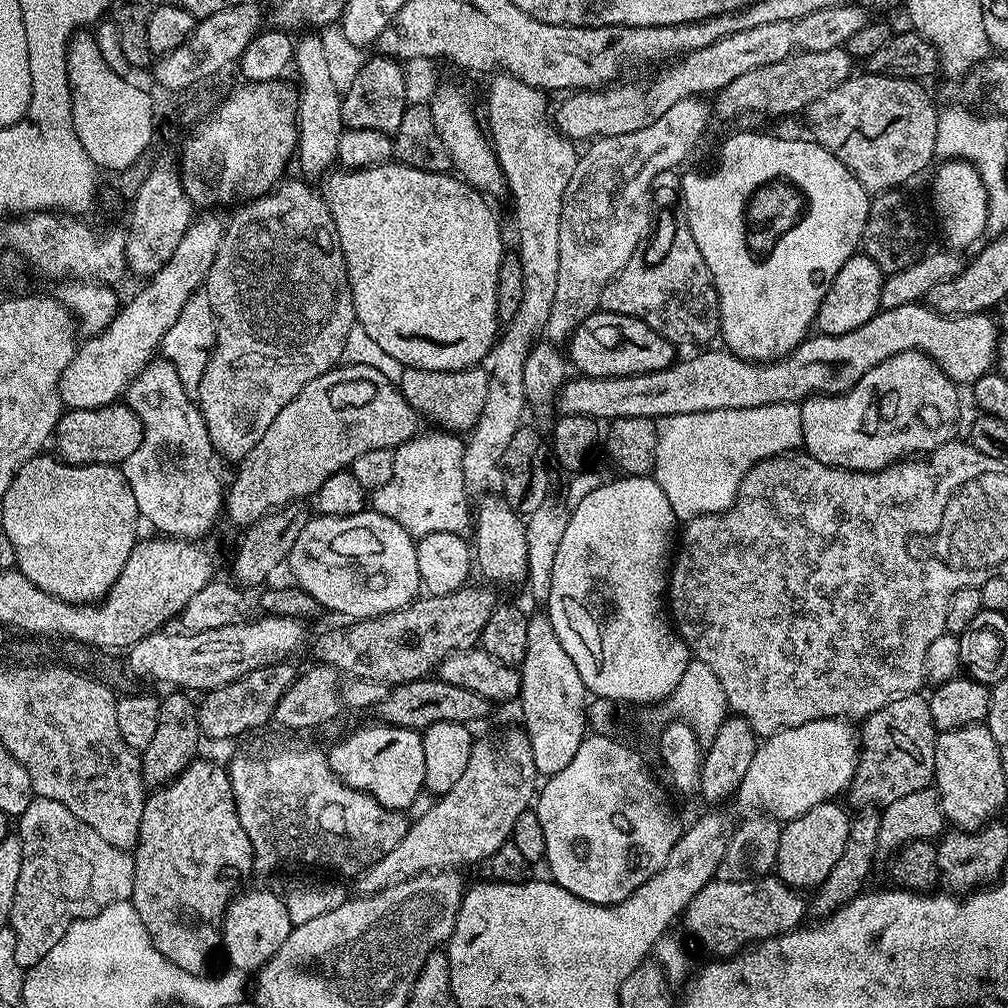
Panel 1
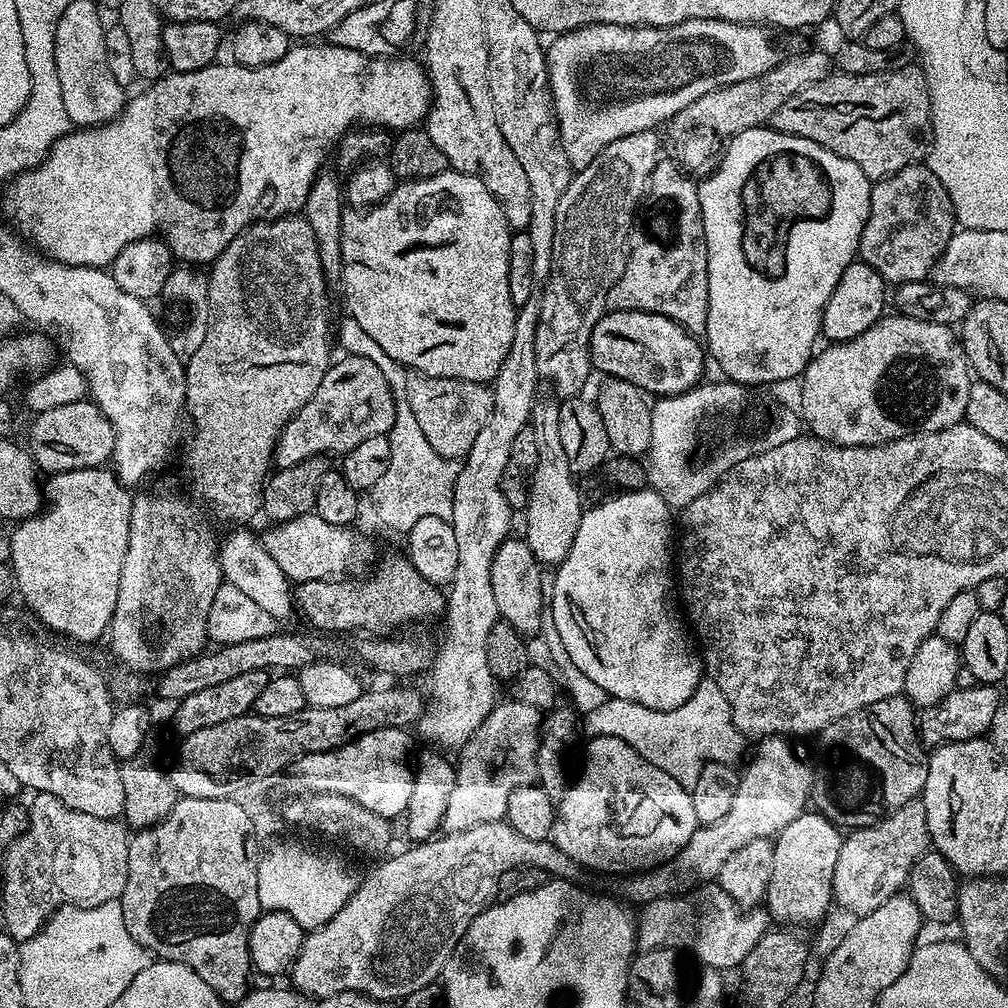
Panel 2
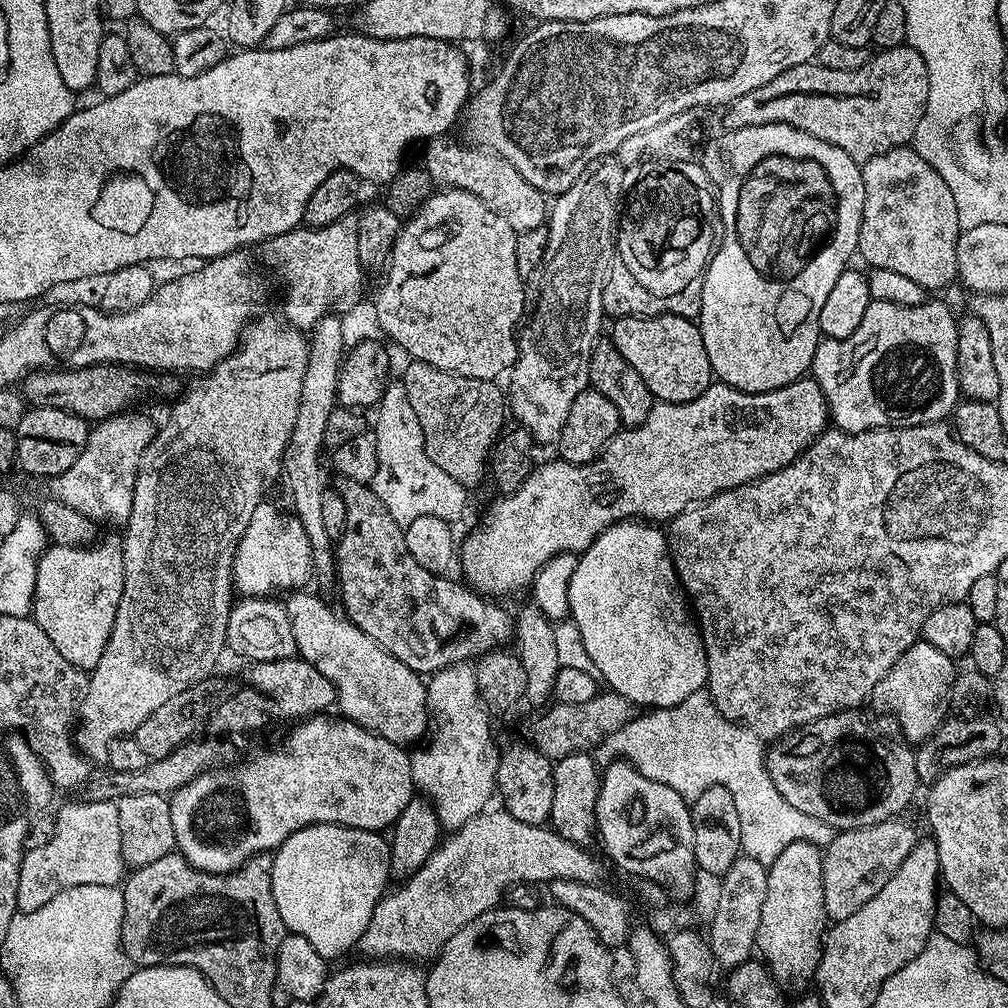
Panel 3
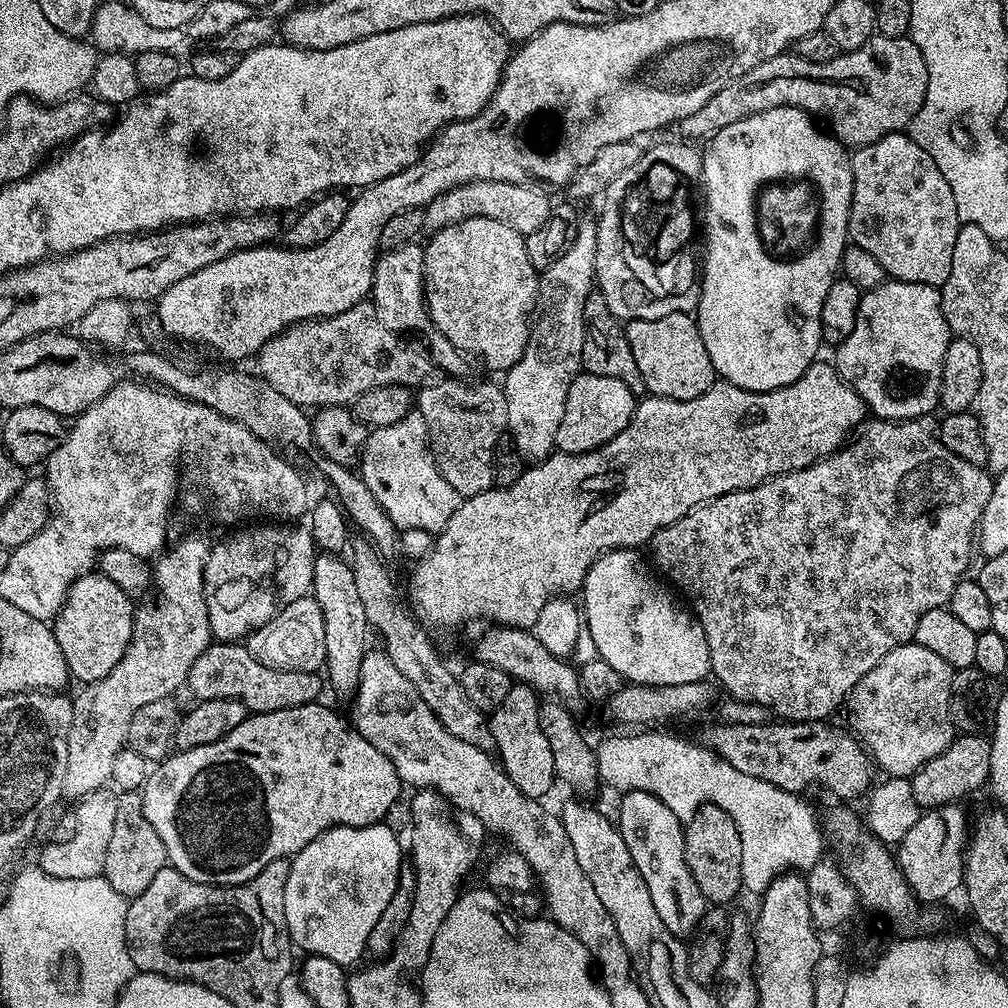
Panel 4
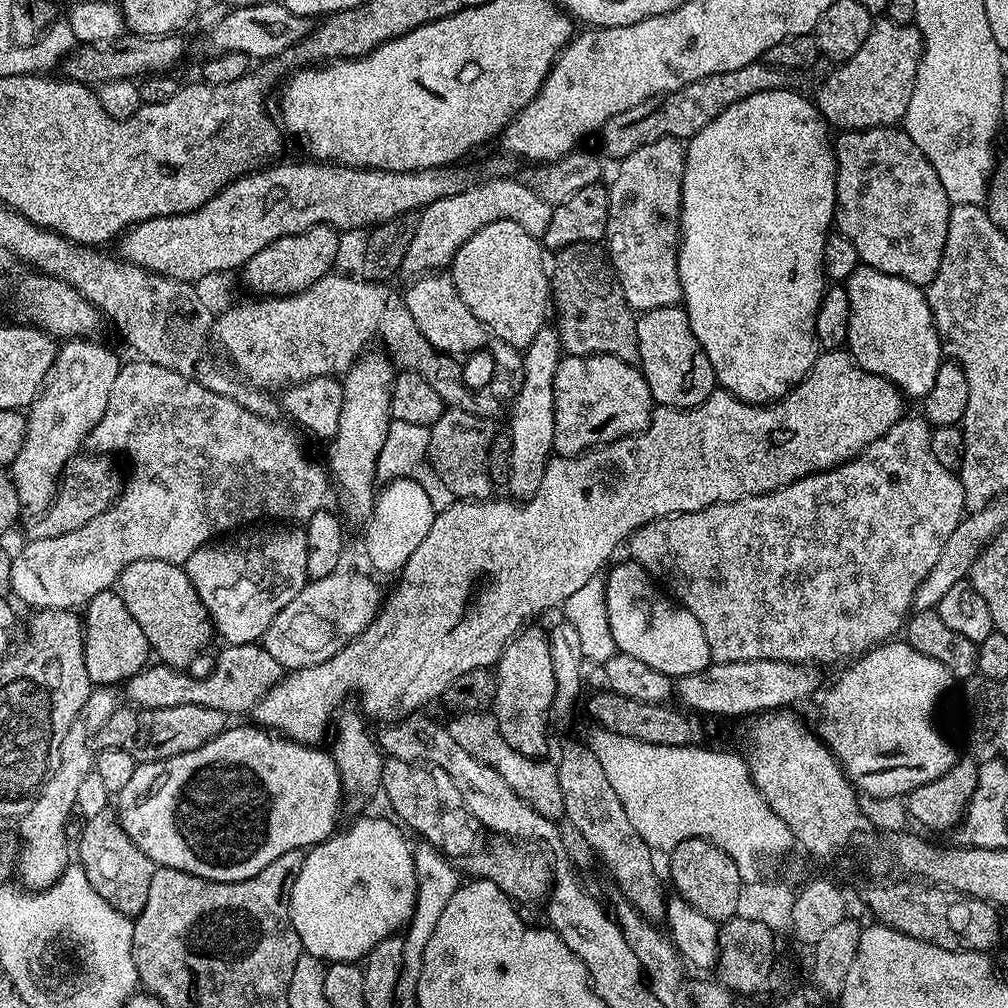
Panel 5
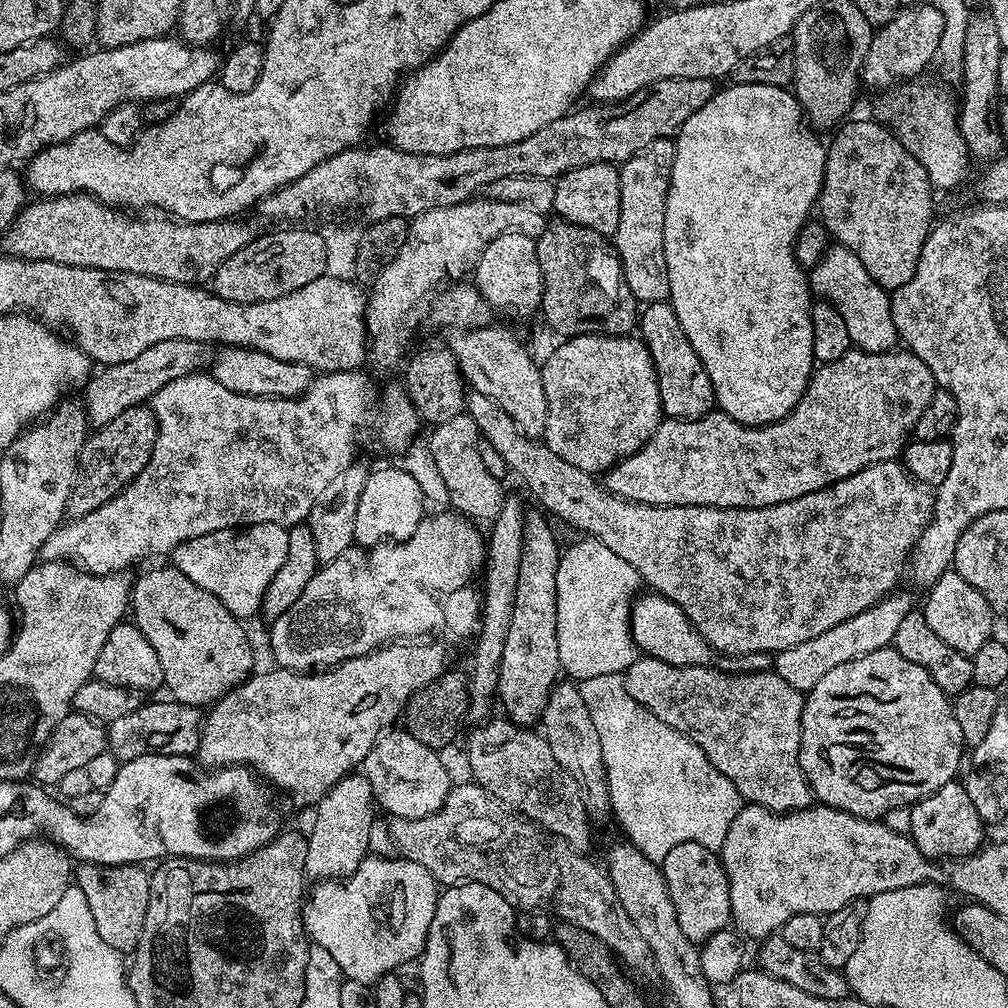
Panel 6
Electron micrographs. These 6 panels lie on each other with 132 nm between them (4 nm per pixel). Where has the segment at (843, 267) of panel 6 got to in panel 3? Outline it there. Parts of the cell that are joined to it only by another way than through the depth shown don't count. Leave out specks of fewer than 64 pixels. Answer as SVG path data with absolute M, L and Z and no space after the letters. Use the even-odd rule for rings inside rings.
M872 299L858 330L850 338L821 339L812 359L810 376L822 390L831 423L841 432L939 424L951 417L962 396L956 369L958 320L942 301L931 300L918 306L898 306Z

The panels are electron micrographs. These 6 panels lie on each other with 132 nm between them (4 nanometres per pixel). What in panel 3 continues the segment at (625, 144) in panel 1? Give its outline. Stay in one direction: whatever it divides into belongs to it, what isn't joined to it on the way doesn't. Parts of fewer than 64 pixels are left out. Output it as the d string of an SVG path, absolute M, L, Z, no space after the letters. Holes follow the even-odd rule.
M615 155L600 156L584 167L570 190L559 193L551 201L546 221L548 245L534 274L526 277L524 314L516 338L516 362L510 369L512 381L506 384L506 404L511 419L513 416L516 419L513 421L525 428L537 445L555 445L559 441L562 426L570 415L570 406L574 406L574 398L589 387L588 359L601 335L600 323L606 320L602 306L604 271L606 261L612 255L613 208L625 169Z

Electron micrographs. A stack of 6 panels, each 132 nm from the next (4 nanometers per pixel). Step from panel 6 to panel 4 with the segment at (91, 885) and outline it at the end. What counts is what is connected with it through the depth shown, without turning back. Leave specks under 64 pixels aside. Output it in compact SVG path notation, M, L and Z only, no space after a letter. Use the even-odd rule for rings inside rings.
M120 792L116 797L118 810L114 813L114 828L110 844L106 846L103 878L110 886L126 898L142 894L150 886L154 874L168 864L168 851L162 846L154 828L146 822L142 810L140 792Z

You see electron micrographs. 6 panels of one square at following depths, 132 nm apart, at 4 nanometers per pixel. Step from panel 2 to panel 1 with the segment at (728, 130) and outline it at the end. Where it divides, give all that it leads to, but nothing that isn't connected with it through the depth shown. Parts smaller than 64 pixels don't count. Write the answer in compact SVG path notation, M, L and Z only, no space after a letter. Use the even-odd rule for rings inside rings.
M844 47L803 52L782 62L774 62L770 66L758 66L758 70L738 74L738 78L734 78L725 88L715 93L715 115L717 112L722 119L732 120L743 112L761 112L764 116L776 116L775 118L788 118L796 114L792 112L803 113L809 104L822 98L822 94L846 82L848 77L853 75L852 67L854 61Z

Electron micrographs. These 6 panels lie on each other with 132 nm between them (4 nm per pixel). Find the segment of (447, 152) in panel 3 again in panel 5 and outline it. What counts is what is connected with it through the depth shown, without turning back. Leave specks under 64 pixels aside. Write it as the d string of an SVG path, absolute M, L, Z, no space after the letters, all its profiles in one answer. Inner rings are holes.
M488 178L485 179L485 184L473 183L465 188L462 194L442 198L431 204L430 207L423 209L419 213L418 231L414 233L414 239L410 241L410 250L406 250L403 271L405 273L416 272L412 274L428 274L433 270L447 269L451 265L454 254L462 246L462 242L466 242L474 234L478 234L478 230L482 230L482 226L490 226L490 222L513 220L518 222L518 226L522 226L522 230L526 230L526 234L537 238L543 237L546 226L550 226L553 205L542 202L542 198L538 198L538 194L534 194L534 190L530 190L527 183L520 181L519 184L518 181L512 179Z

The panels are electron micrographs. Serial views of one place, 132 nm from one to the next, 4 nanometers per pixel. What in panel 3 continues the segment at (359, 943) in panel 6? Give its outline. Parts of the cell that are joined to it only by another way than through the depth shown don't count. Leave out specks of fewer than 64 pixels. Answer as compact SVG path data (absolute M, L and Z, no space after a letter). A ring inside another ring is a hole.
M308 824L290 834L290 838L275 849L272 857L274 906L278 906L278 914L282 914L284 927L291 935L306 938L318 954L332 962L335 956L344 956L359 945L366 926L370 926L374 906L389 887L391 876L390 845L382 840L379 831L367 832L341 824Z

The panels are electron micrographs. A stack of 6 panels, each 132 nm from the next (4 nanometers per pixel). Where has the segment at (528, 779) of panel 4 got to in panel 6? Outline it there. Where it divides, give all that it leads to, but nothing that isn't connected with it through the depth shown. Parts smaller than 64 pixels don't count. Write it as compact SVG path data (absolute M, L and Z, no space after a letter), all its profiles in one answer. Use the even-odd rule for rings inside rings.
M529 511L524 517L524 541L522 542L522 558L518 562L518 586L514 590L514 614L510 614L510 631L506 633L506 646L502 646L502 662L500 663L500 673L498 674L498 704L504 707L503 715L514 724L521 726L536 726L540 723L540 715L548 701L548 692L552 685L557 683L562 669L558 658L558 566L562 555L562 544L556 541L556 536L552 533L549 517L543 511Z

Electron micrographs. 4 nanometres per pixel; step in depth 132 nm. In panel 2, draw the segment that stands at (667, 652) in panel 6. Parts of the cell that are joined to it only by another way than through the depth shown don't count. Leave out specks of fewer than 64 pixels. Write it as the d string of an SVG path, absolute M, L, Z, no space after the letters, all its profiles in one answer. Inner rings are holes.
M640 486L635 490L624 490L621 496L612 496L601 504L596 504L592 509L585 511L580 518L578 534L574 534L574 542L566 554L566 558L555 569L556 581L550 584L550 603L554 614L554 626L558 626L558 638L562 638L562 646L566 646L566 654L570 654L570 662L606 690L609 697L617 696L630 702L638 702L650 710L665 712L674 710L694 694L702 679L702 656L686 627L685 621L676 617L672 609L672 592L674 596L674 512L668 507L667 502L657 492Z

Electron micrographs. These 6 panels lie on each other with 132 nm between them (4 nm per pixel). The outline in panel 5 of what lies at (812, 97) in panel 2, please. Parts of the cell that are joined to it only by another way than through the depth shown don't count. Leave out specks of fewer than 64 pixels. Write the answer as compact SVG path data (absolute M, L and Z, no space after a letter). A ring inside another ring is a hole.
M887 18L877 19L870 34L866 34L866 42L858 46L858 54L837 63L833 67L836 69L821 82L814 95L816 108L833 129L845 132L899 125L906 106L910 106L914 78L923 55L924 40L915 26L895 24ZM757 62L738 70L730 70L726 74L710 74L698 82L690 82L690 86L682 86L678 91L668 93L663 98L642 102L604 123L598 133L598 139L604 143L603 155L613 156L613 161L619 162L634 154L634 150L650 146L650 142L658 142L667 136L671 136L673 140L687 141L734 102L742 102L742 98L750 98L750 94L758 94L762 90L785 87L784 76L781 69L774 68L767 62Z

